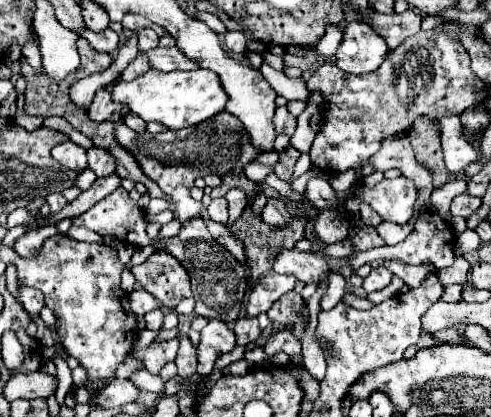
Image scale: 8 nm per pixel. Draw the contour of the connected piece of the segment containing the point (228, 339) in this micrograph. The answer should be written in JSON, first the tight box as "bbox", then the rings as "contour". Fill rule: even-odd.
{"bbox":[198,319,236,377],"contour":[[[210,319],[202,329],[202,341],[198,345],[198,375],[208,377],[214,369],[214,361],[236,347],[234,331],[218,319]]]}

